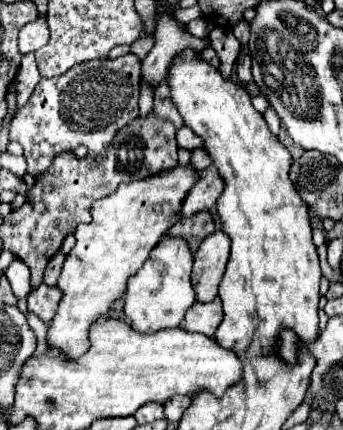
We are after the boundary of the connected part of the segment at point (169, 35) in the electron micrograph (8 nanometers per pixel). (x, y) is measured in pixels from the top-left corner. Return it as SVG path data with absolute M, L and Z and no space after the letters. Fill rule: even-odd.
M161 16L157 20L157 28L155 28L155 46L143 60L143 68L141 68L143 82L147 82L151 90L157 90L161 80L167 76L171 58L179 50L185 50L187 46L195 46L195 50L203 50L209 46L209 40L193 38L181 26L177 26L175 20Z

